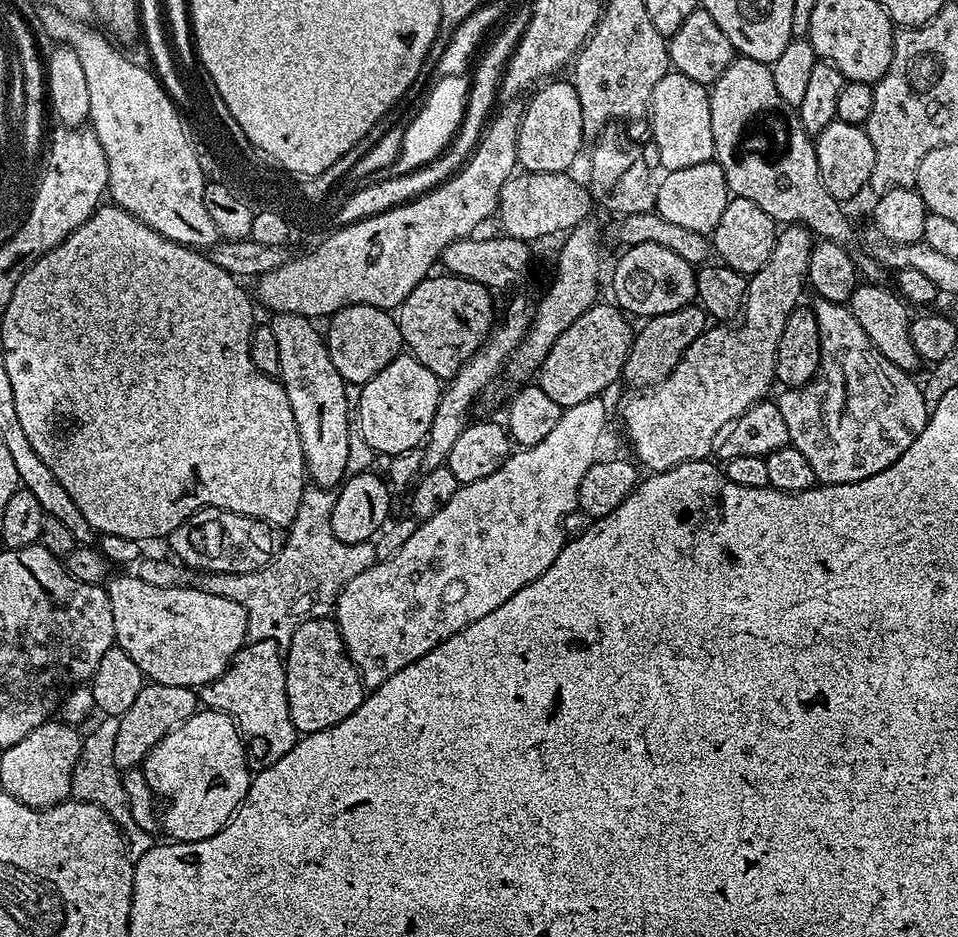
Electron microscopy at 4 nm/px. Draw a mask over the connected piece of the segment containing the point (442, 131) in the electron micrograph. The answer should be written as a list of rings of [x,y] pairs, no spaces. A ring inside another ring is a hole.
[[[465,75],[446,77],[440,76],[430,87],[423,99],[424,104],[421,106],[418,114],[407,126],[400,146],[400,154],[394,166],[396,172],[406,173],[418,166],[429,164],[445,149],[445,146],[451,142],[454,134],[461,126],[461,120],[465,114],[465,104],[468,101],[469,79]]]

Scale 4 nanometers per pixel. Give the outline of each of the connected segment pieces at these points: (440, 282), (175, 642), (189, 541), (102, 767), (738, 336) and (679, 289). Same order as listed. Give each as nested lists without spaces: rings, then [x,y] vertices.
[[[429,275],[421,284],[414,286],[400,303],[398,323],[403,347],[416,357],[430,374],[447,382],[480,349],[485,336],[492,331],[492,296],[489,289],[478,282],[461,276]]]
[[[115,576],[106,584],[110,610],[114,610],[115,647],[130,654],[138,670],[142,670],[142,674],[151,683],[199,690],[205,684],[217,680],[230,666],[234,654],[238,654],[238,650],[244,647],[248,636],[247,612],[238,602],[197,588],[163,588],[160,584],[139,580],[136,576]]]
[[[200,508],[188,519],[187,522],[180,524],[171,532],[171,534],[166,538],[166,544],[172,547],[172,552],[180,560],[185,560],[187,567],[189,569],[199,570],[201,572],[225,572],[230,575],[245,575],[247,572],[258,571],[259,568],[266,566],[270,563],[275,556],[280,553],[281,548],[284,547],[284,537],[285,533],[281,529],[267,524],[265,520],[259,520],[253,516],[243,516],[237,512],[227,512],[225,508]]]
[[[104,716],[101,724],[92,733],[85,735],[81,742],[81,752],[77,756],[77,762],[73,766],[73,782],[71,799],[81,800],[87,804],[98,806],[110,814],[110,818],[123,832],[128,845],[128,854],[133,861],[142,858],[146,850],[150,850],[154,843],[153,833],[142,830],[138,822],[130,814],[130,802],[126,802],[126,790],[124,789],[124,777],[122,770],[114,766],[114,742],[118,742],[119,719],[115,716]]]
[[[798,224],[781,227],[770,262],[766,262],[762,270],[753,272],[748,280],[748,292],[744,296],[742,309],[744,324],[738,325],[737,328],[705,328],[698,338],[694,338],[694,342],[690,342],[686,354],[682,354],[678,366],[674,366],[670,375],[665,376],[655,386],[629,391],[632,393],[621,402],[620,420],[624,423],[624,432],[628,435],[629,446],[632,447],[631,455],[641,465],[644,463],[649,473],[665,472],[682,462],[709,459],[721,433],[743,412],[750,410],[750,406],[769,395],[768,391],[776,380],[778,338],[782,338],[786,318],[790,318],[790,314],[801,303],[800,295],[803,294],[804,288],[806,292],[808,263],[813,243],[814,237],[808,229]]]
[[[643,244],[624,248],[621,253],[620,261],[612,272],[612,292],[616,295],[615,303],[625,313],[639,318],[670,314],[674,310],[682,310],[697,299],[697,269],[688,264],[686,258],[678,258],[674,250],[666,250],[666,246],[657,244]]]

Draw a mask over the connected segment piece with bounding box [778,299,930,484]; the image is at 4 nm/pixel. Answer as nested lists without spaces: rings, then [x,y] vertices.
[[[817,299],[815,303],[811,305],[811,310],[818,322],[818,338],[820,339],[820,365],[816,376],[809,384],[803,384],[800,388],[784,388],[781,391],[781,396],[778,397],[778,403],[782,410],[782,418],[786,422],[786,430],[790,430],[791,447],[802,450],[806,462],[810,462],[810,467],[814,469],[817,481],[820,484],[849,484],[870,478],[874,474],[886,470],[894,462],[898,462],[898,458],[902,458],[902,454],[906,454],[906,450],[910,450],[914,438],[918,438],[918,434],[922,434],[930,415],[930,409],[924,401],[921,385],[919,383],[916,385],[909,373],[898,370],[898,366],[894,366],[894,362],[890,362],[880,353],[878,346],[874,346],[874,342],[870,342],[866,330],[862,330],[862,326],[858,326],[858,318],[854,318],[854,314],[847,304],[835,304],[822,299]]]

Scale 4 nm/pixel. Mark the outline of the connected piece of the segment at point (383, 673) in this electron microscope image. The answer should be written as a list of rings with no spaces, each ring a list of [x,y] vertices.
[[[595,396],[586,402],[578,402],[578,406],[563,409],[558,426],[554,426],[554,430],[550,430],[550,434],[546,434],[546,438],[542,438],[542,442],[529,448],[513,451],[506,458],[506,462],[502,462],[502,466],[498,466],[498,470],[494,470],[494,474],[490,474],[490,478],[478,478],[478,482],[461,484],[460,489],[454,494],[454,498],[450,498],[450,502],[446,502],[446,506],[442,506],[442,510],[438,510],[438,514],[434,514],[428,520],[421,520],[415,525],[417,528],[405,538],[404,545],[393,554],[392,561],[381,559],[344,584],[344,589],[341,590],[340,596],[336,600],[334,619],[342,634],[342,642],[348,651],[348,657],[352,659],[354,666],[360,672],[360,681],[364,683],[365,689],[371,690],[382,686],[382,682],[386,682],[386,678],[390,678],[390,674],[398,674],[398,670],[410,666],[410,662],[418,662],[418,658],[422,658],[422,654],[430,654],[430,650],[434,650],[434,646],[438,646],[446,638],[458,634],[458,630],[470,626],[470,622],[478,622],[478,618],[486,618],[486,614],[490,614],[490,610],[498,610],[498,606],[502,606],[502,602],[514,598],[514,594],[518,594],[518,590],[530,586],[530,582],[534,582],[539,576],[546,574],[546,570],[550,570],[554,558],[558,558],[558,554],[564,549],[566,543],[564,519],[572,511],[574,513],[577,511],[578,486],[582,486],[582,478],[586,478],[586,470],[590,470],[590,466],[595,464],[598,459],[596,451],[600,448],[600,439],[603,438],[604,427],[608,424],[608,408],[603,404],[604,402],[601,397]]]

